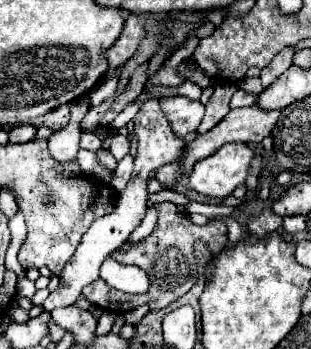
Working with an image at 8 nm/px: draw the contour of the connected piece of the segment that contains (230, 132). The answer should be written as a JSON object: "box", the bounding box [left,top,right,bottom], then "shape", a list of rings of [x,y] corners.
{"box":[155,104,279,186],"shape":[[[253,104],[253,106],[249,106],[249,108],[231,110],[215,128],[211,128],[207,134],[203,134],[203,136],[199,136],[199,138],[195,138],[193,142],[187,144],[187,152],[185,152],[181,164],[175,164],[175,166],[173,166],[173,164],[167,164],[167,166],[163,166],[155,176],[157,176],[157,180],[159,180],[161,184],[173,186],[173,184],[177,184],[177,182],[181,180],[181,176],[183,176],[187,170],[193,168],[193,164],[195,164],[199,158],[205,158],[207,154],[217,152],[217,150],[219,150],[223,144],[227,144],[227,142],[259,144],[263,138],[267,138],[267,136],[271,134],[271,130],[275,128],[277,120],[279,120],[279,110],[263,110],[263,108],[259,108],[257,104]]]}

